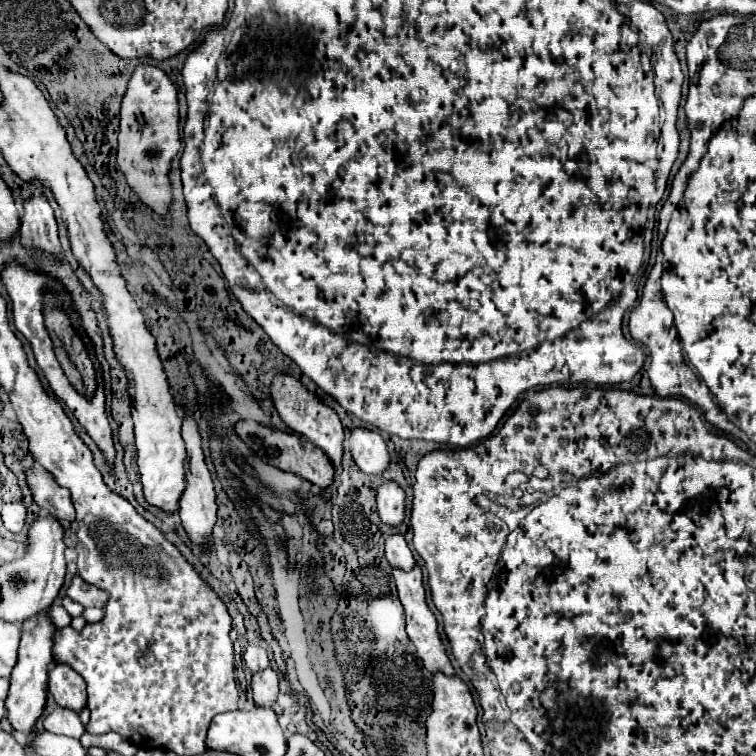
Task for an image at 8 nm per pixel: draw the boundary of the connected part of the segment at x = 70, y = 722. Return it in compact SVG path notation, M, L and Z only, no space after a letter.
M54 709L46 719L44 719L44 729L50 733L62 733L68 737L82 737L84 725L78 719L78 713L72 713L70 709Z

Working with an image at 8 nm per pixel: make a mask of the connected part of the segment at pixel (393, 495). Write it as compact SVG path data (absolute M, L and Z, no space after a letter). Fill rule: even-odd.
M384 481L378 487L378 515L384 525L398 529L404 523L406 513L406 495L394 481Z

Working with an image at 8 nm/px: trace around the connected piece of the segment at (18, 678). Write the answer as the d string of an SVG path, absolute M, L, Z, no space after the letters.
M42 613L38 617L32 617L24 621L22 625L24 633L20 639L18 647L18 663L10 675L10 689L6 697L6 709L8 709L8 719L16 731L30 733L36 719L42 715L44 705L46 705L46 695L48 695L48 667L52 663L52 639L56 627L52 625L48 613Z

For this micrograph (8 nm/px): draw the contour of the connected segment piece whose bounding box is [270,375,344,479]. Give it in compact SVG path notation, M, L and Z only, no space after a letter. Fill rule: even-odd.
M276 375L276 379L272 381L272 401L282 417L282 421L294 429L296 433L300 433L302 437L306 437L308 441L312 441L316 447L320 447L328 459L332 461L334 469L336 469L336 479L342 473L342 453L344 453L344 429L342 423L338 419L338 415L326 407L318 397L314 397L298 379L288 377L288 375Z

